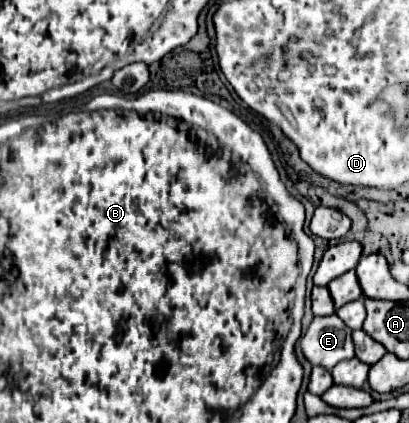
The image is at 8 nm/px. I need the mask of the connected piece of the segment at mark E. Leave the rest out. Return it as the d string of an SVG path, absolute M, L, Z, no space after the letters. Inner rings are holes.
M336 314L314 316L308 332L300 340L300 348L312 366L332 370L338 362L354 358L354 342L350 334L352 330Z

